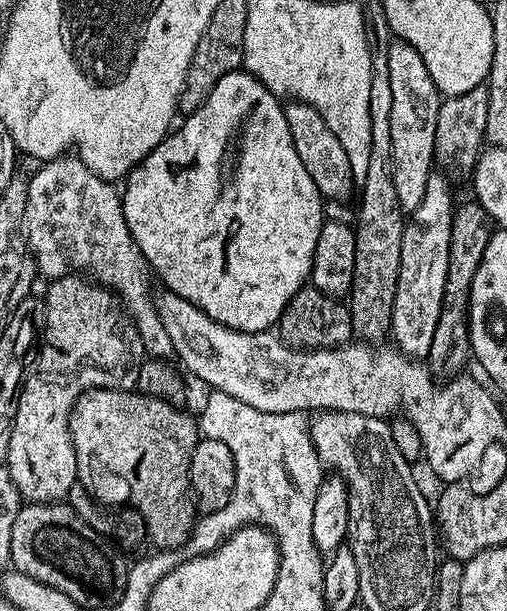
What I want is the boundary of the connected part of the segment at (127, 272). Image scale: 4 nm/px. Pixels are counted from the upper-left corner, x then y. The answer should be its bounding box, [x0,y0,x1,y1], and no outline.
[23,156,172,359]

